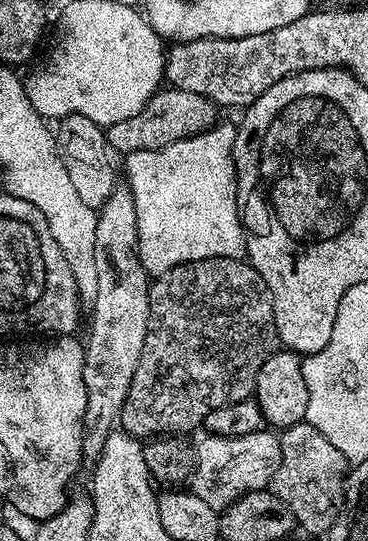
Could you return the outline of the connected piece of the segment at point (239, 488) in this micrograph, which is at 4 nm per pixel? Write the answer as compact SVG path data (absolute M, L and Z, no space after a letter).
M261 431L254 435L238 435L237 437L213 437L204 435L199 442L195 442L196 468L192 470L190 478L190 491L210 503L217 511L223 511L233 505L243 493L253 493L256 489L268 489L272 477L278 471L280 462L280 439L275 432Z

